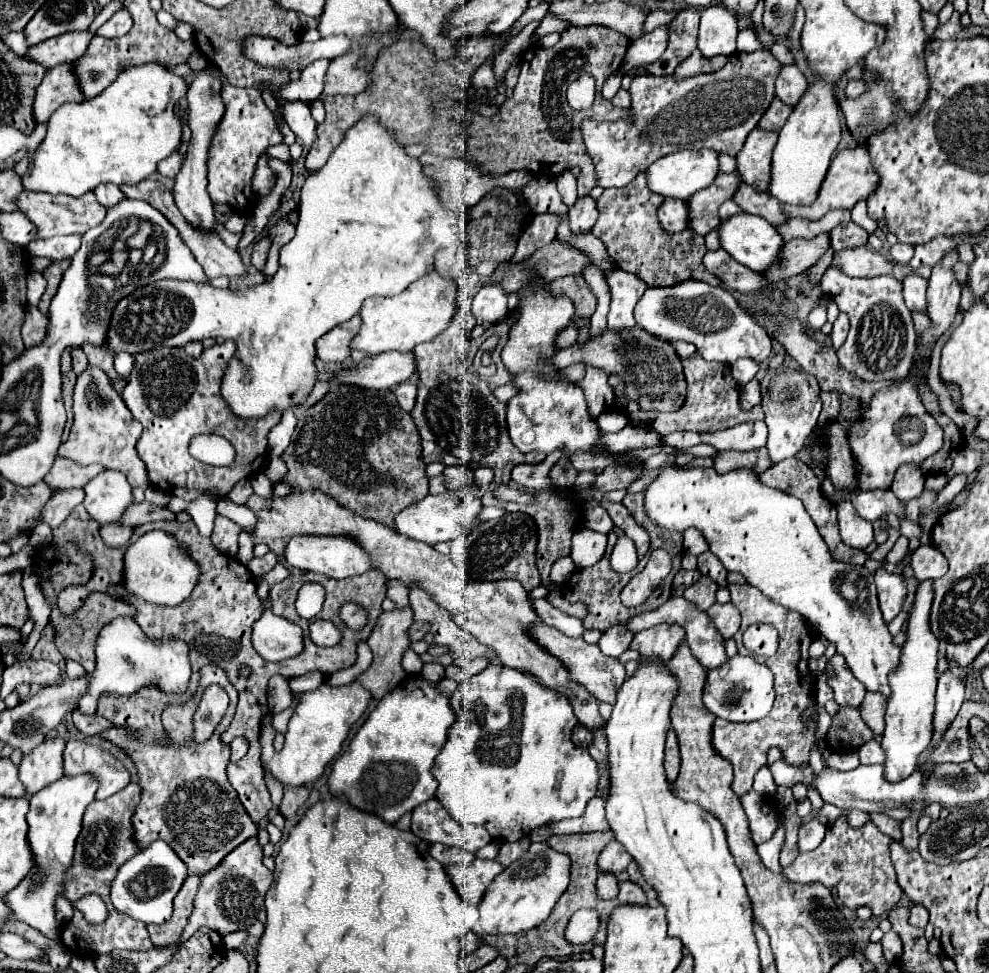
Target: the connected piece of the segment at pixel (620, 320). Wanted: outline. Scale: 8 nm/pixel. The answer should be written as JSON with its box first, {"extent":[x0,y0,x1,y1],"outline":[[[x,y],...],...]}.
{"extent":[606,268,646,326],"outline":[[[620,268],[608,270],[606,280],[612,292],[612,308],[608,314],[608,326],[632,326],[634,322],[634,306],[640,298],[640,294],[646,290],[646,282],[642,278],[636,278],[636,274],[624,272]]]}

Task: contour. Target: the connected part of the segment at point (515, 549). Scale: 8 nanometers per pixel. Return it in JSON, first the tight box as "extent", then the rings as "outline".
{"extent":[468,512,540,590],"outline":[[[522,512],[504,514],[500,520],[488,520],[480,524],[468,538],[468,574],[480,582],[494,580],[518,580],[524,590],[532,590],[540,586],[540,574],[536,566],[536,544],[538,544],[538,528],[536,522]]]}

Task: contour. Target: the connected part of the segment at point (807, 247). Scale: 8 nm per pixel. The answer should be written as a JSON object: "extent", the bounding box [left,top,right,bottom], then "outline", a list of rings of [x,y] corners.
{"extent":[766,232,830,284],"outline":[[[826,232],[818,234],[814,238],[808,238],[808,240],[794,238],[782,246],[782,262],[766,276],[774,284],[774,282],[786,280],[794,274],[806,272],[822,258],[822,254],[826,254],[826,250],[830,250],[830,236]]]}

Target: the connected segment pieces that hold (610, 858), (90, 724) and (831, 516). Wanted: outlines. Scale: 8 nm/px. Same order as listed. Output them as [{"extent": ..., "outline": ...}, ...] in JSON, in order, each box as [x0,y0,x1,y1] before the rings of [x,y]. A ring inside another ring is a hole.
[{"extent":[598,838,632,874],"outline":[[[614,838],[614,840],[610,840],[610,844],[602,850],[602,854],[600,854],[600,858],[598,858],[598,866],[600,866],[600,872],[614,872],[614,874],[618,874],[618,872],[622,872],[628,864],[630,864],[632,860],[630,860],[630,854],[626,854],[624,850],[622,850],[622,844]]]},{"extent":[72,708,114,736],"outline":[[[78,708],[72,710],[72,720],[76,724],[76,728],[86,734],[86,736],[92,736],[92,734],[100,734],[104,730],[110,730],[114,724],[106,722],[106,718],[100,718],[98,714],[92,714],[92,716],[86,716],[82,714]]]},{"extent":[760,458,868,564],"outline":[[[786,458],[778,464],[772,464],[760,478],[766,486],[772,486],[772,488],[780,488],[788,494],[794,494],[796,498],[800,498],[810,514],[810,518],[814,520],[816,528],[820,530],[822,538],[828,542],[828,548],[832,552],[832,556],[840,562],[852,562],[852,564],[864,564],[868,560],[868,554],[864,550],[856,550],[856,548],[850,548],[842,542],[840,538],[840,532],[838,532],[838,520],[836,520],[836,506],[822,496],[820,492],[820,484],[818,484],[818,478],[814,476],[814,470],[810,466],[806,466],[804,462],[800,462],[798,458]]]}]

